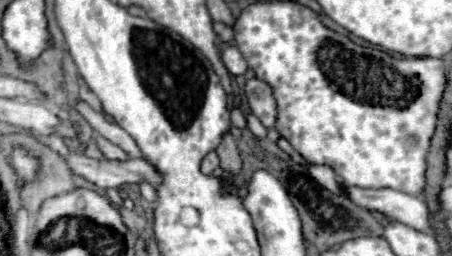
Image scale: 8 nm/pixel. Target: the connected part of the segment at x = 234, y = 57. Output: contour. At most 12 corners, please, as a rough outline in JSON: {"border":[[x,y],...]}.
{"border":[[228,44],[222,52],[226,70],[242,76],[248,64],[240,50]]}

